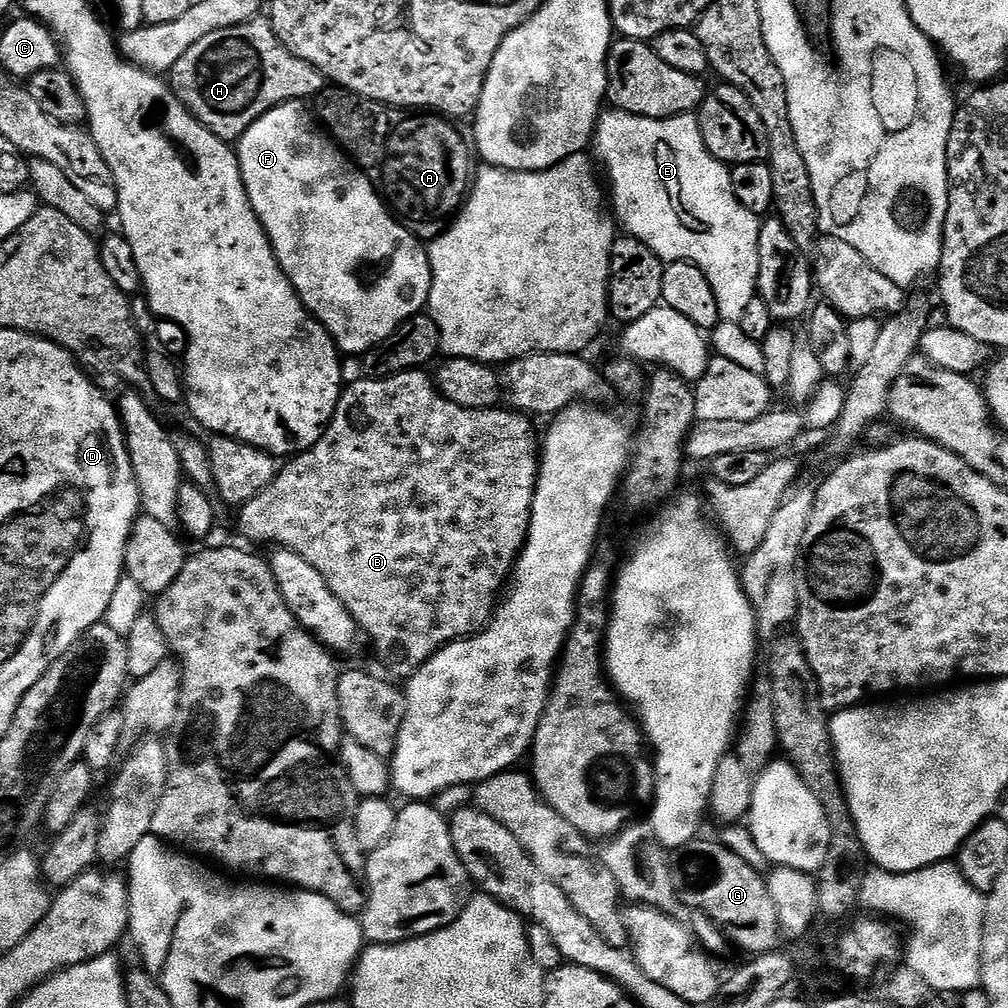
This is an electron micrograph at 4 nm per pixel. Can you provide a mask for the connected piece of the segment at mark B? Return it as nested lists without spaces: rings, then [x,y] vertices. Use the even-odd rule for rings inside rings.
[[[417,370],[414,372],[403,372],[402,374],[394,374],[387,376],[384,380],[374,380],[371,378],[359,378],[352,385],[349,383],[347,387],[340,393],[340,404],[336,407],[336,412],[332,415],[332,421],[329,422],[324,436],[310,450],[301,452],[300,455],[291,457],[287,461],[288,464],[277,471],[276,477],[270,482],[270,486],[266,486],[266,490],[262,490],[254,498],[250,498],[250,502],[246,502],[239,509],[240,512],[240,532],[248,540],[253,540],[256,544],[272,544],[276,548],[289,548],[294,550],[294,554],[298,554],[302,558],[306,558],[306,562],[310,562],[310,566],[314,566],[314,570],[318,570],[318,574],[322,574],[322,578],[326,578],[326,586],[330,586],[330,590],[334,590],[334,594],[342,602],[342,606],[346,606],[346,610],[350,610],[350,614],[360,624],[361,633],[365,637],[376,636],[376,656],[380,659],[380,664],[388,672],[393,672],[396,676],[407,678],[415,674],[439,648],[446,647],[450,642],[462,640],[483,630],[492,619],[493,612],[496,611],[498,596],[496,592],[503,593],[506,585],[509,583],[512,575],[512,569],[516,567],[516,560],[520,556],[524,543],[528,540],[528,527],[532,525],[532,503],[534,502],[534,494],[536,493],[536,477],[540,474],[541,457],[538,455],[538,432],[532,429],[533,421],[527,415],[521,414],[515,410],[505,410],[503,407],[494,408],[467,408],[466,406],[458,406],[454,402],[450,402],[444,395],[436,389],[433,377],[427,376],[427,371]]]

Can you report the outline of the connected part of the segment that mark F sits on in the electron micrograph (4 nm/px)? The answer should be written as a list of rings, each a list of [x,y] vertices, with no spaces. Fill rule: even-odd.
[[[292,102],[279,104],[266,114],[262,114],[262,118],[255,120],[246,130],[246,134],[238,141],[240,173],[244,179],[252,208],[255,210],[257,218],[260,219],[264,231],[268,233],[268,243],[272,245],[280,269],[284,271],[286,278],[294,286],[296,295],[304,303],[304,307],[332,335],[332,340],[341,353],[363,354],[370,351],[378,342],[385,340],[390,334],[394,334],[394,330],[399,324],[406,322],[411,316],[419,316],[425,311],[432,285],[432,267],[428,261],[425,245],[413,236],[403,223],[398,222],[397,217],[384,203],[380,193],[376,191],[375,186],[369,182],[368,177],[360,171],[359,167],[323,131],[316,132],[317,125],[314,120],[313,124],[304,106],[297,106]]]

